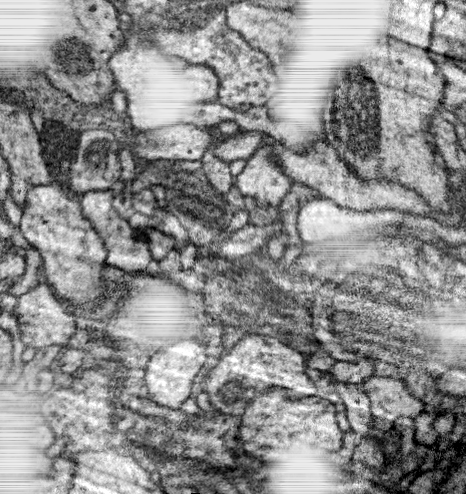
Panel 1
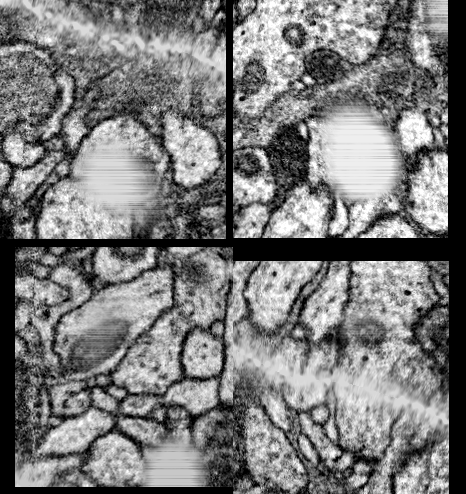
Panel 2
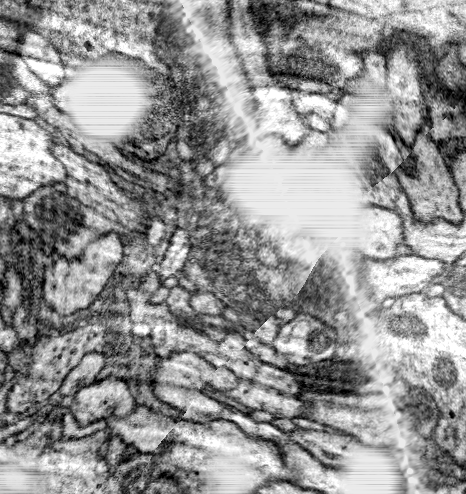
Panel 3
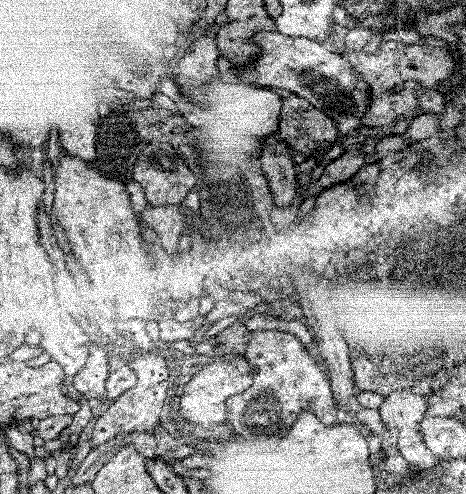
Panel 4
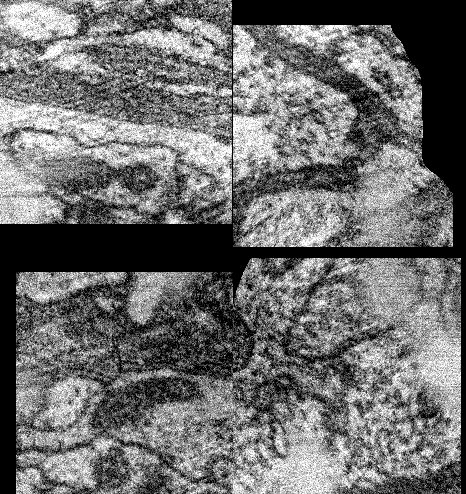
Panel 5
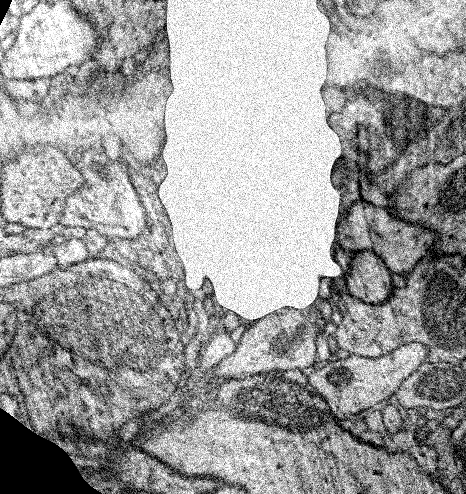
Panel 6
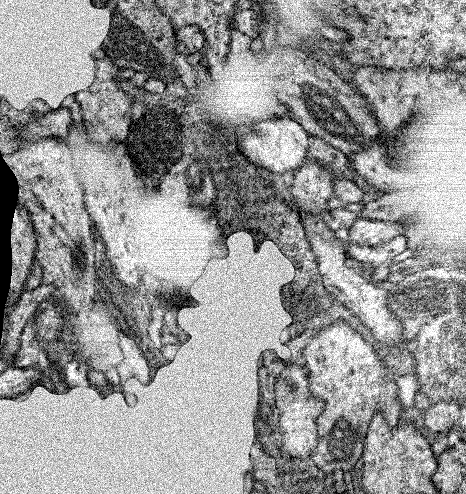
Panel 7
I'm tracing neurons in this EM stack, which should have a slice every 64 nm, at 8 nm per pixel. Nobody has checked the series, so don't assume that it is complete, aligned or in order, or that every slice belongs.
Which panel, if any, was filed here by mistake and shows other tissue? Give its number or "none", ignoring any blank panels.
5

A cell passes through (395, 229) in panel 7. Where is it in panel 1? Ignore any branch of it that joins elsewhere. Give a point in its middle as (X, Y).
(261, 179)

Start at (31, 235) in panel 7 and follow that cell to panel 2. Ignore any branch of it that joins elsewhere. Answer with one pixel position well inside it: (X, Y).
(434, 205)

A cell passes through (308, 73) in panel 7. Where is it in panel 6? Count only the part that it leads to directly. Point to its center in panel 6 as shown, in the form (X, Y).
(348, 385)

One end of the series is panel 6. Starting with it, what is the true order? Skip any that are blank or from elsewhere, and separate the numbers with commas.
6, 1, 2, 3, 4, 7

